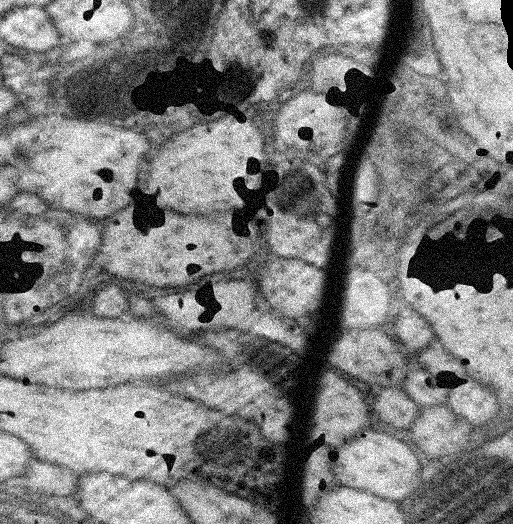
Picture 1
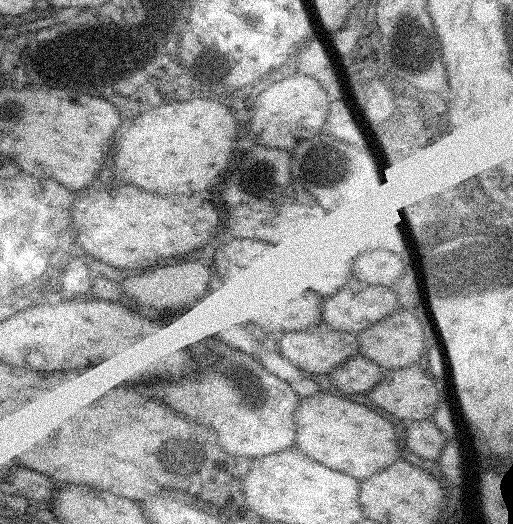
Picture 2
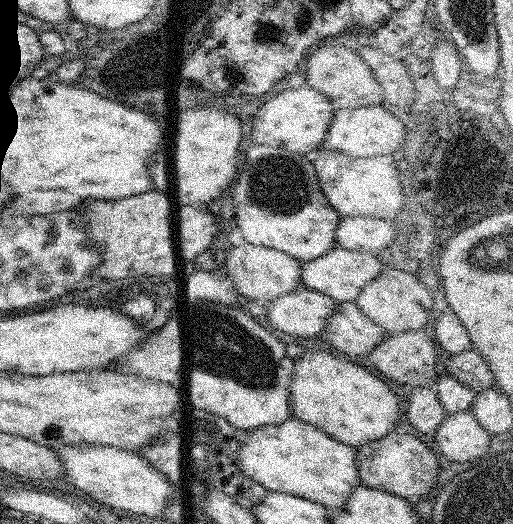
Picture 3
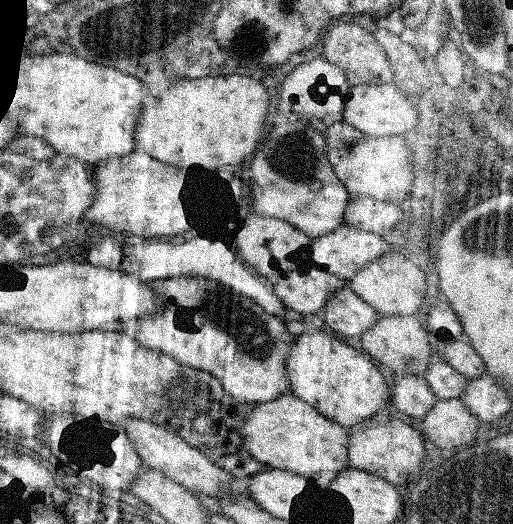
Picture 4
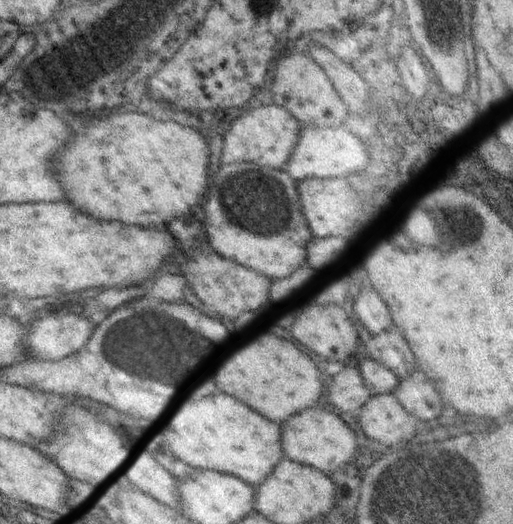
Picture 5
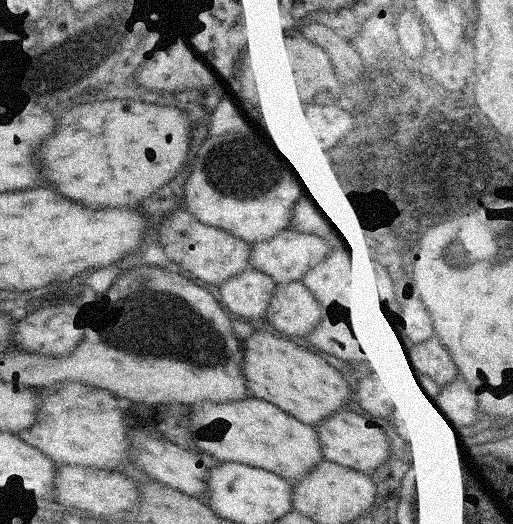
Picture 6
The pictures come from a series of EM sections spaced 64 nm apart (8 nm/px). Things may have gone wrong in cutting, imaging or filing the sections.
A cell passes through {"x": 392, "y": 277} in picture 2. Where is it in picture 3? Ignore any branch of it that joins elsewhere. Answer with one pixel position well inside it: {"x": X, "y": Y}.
{"x": 362, "y": 235}

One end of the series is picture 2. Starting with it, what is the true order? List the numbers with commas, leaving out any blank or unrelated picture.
2, 1, 4, 3, 5, 6

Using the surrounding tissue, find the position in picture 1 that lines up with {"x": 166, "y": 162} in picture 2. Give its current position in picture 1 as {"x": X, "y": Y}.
{"x": 204, "y": 182}

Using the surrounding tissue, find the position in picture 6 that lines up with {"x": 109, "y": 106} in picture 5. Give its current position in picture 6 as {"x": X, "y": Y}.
{"x": 107, "y": 95}

